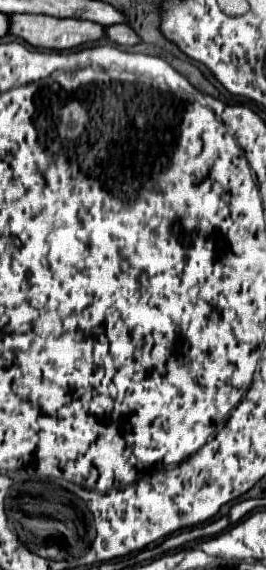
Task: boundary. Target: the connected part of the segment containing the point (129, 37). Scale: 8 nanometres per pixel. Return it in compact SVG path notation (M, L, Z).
M125 23L105 27L105 37L109 41L113 41L113 43L119 43L119 45L135 45L135 43L139 43L133 29L129 25L125 25Z

